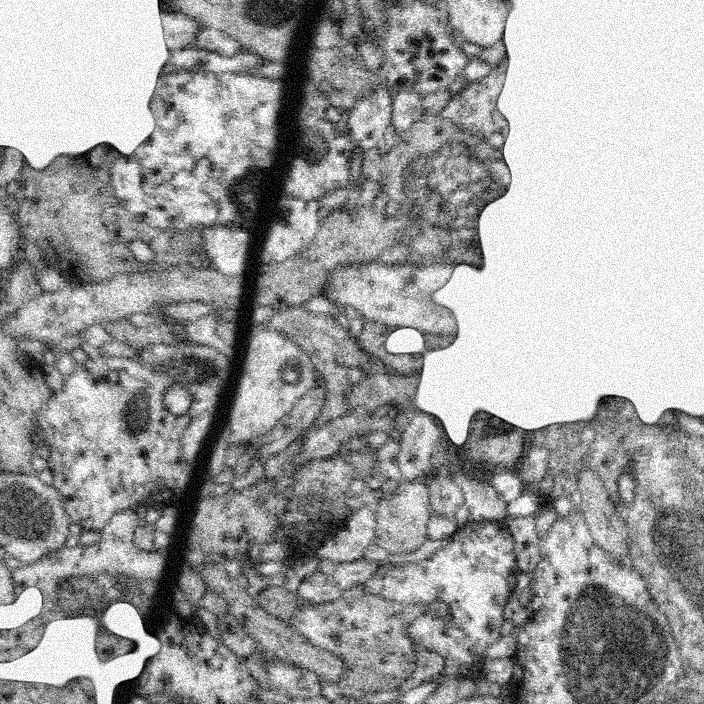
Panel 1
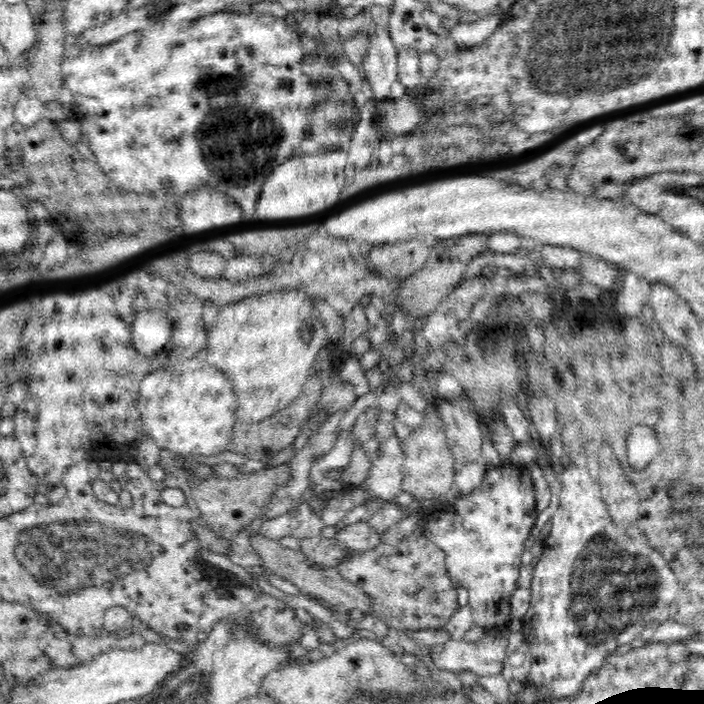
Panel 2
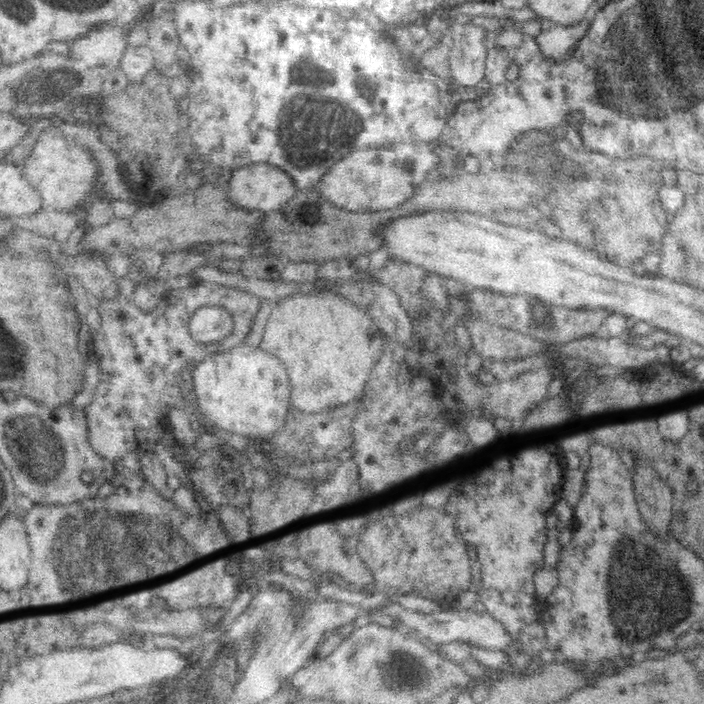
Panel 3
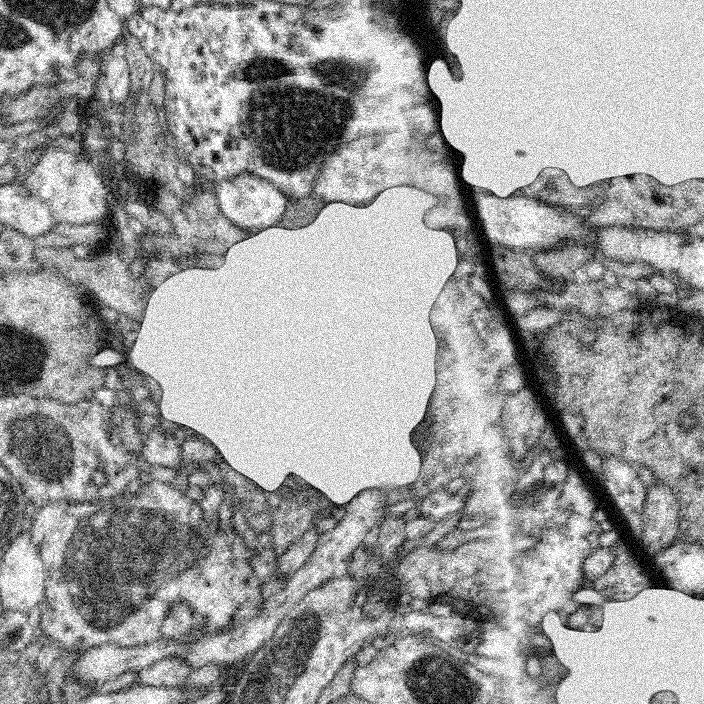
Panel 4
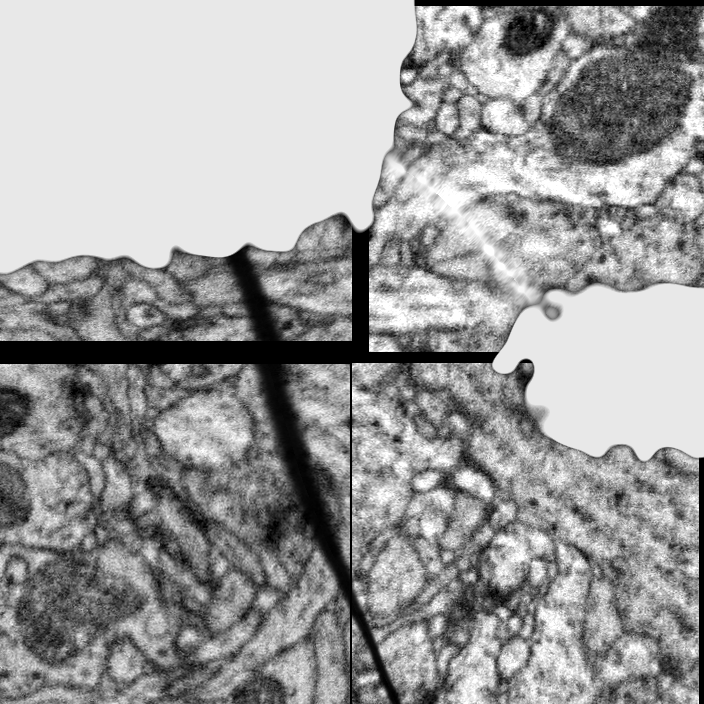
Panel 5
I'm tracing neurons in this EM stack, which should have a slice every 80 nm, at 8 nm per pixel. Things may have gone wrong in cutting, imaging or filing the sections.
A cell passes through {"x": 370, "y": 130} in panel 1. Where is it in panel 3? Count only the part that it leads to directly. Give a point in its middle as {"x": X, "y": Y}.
{"x": 467, "y": 64}

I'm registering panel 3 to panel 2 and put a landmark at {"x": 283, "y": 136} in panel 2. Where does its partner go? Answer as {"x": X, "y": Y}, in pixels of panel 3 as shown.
{"x": 357, "y": 129}

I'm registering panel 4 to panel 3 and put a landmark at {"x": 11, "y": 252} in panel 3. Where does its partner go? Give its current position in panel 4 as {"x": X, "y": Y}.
{"x": 18, "y": 265}

